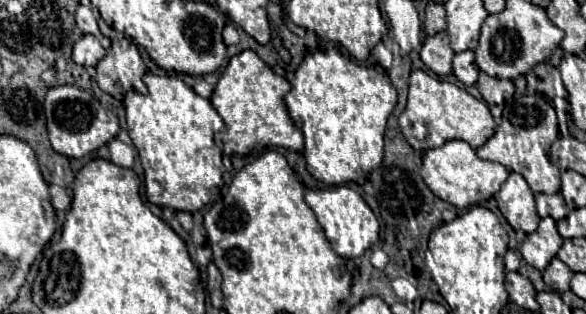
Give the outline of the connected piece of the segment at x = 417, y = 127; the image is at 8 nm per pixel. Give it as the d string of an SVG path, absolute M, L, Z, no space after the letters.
M415 69L411 71L407 107L399 115L399 127L413 149L427 151L433 147L441 147L443 143L453 139L461 139L477 149L495 133L497 125L483 101L475 99L465 89L453 83L441 81L421 69Z

